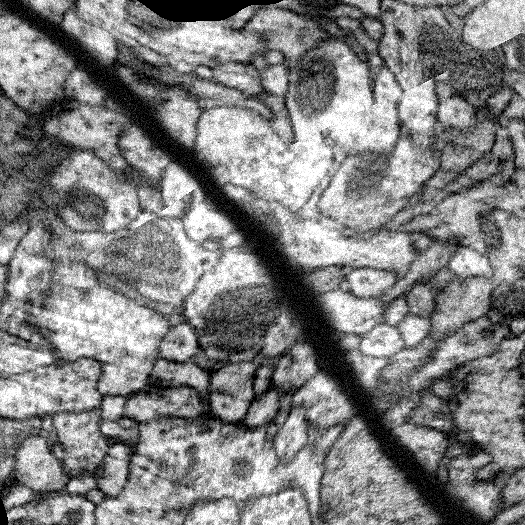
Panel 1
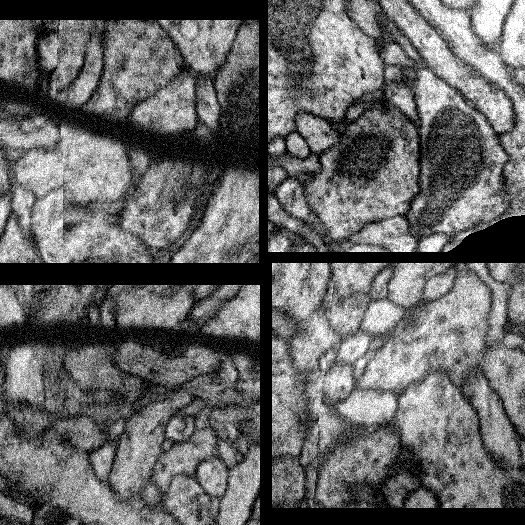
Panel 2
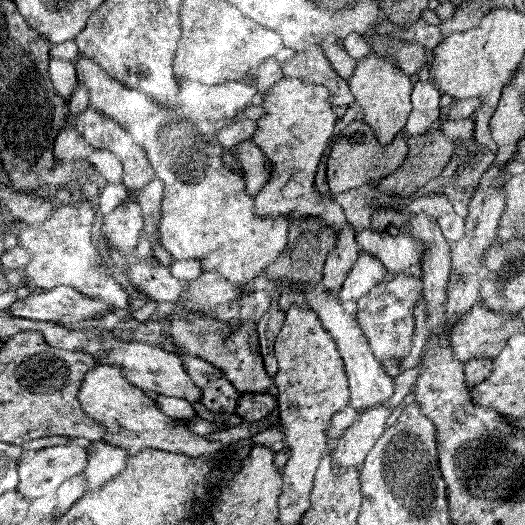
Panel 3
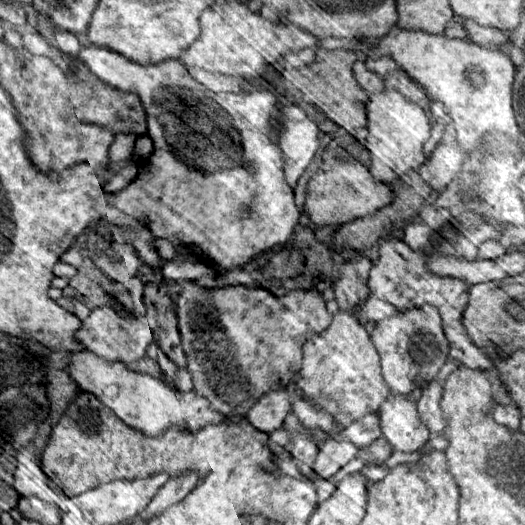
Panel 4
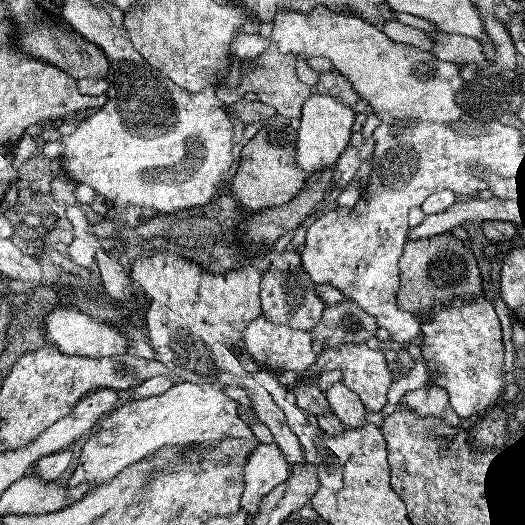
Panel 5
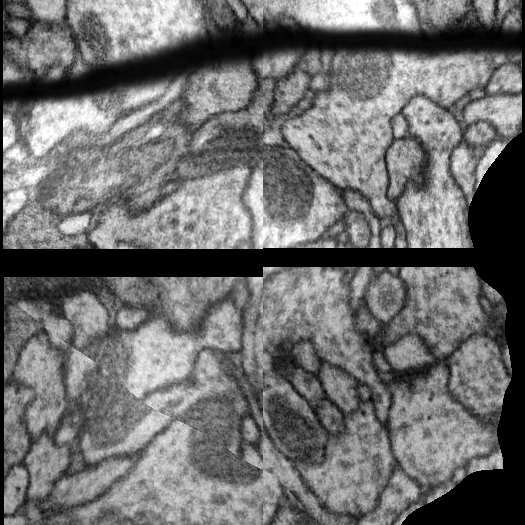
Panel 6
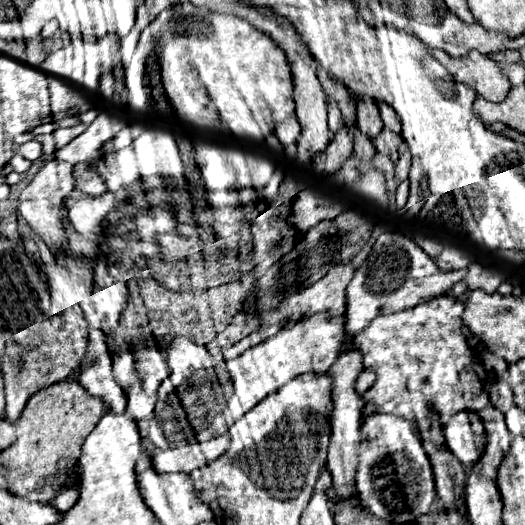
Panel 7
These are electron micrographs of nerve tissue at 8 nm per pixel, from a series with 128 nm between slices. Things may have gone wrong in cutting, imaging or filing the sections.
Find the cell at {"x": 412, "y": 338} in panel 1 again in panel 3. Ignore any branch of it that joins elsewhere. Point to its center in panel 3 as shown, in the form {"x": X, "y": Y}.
{"x": 406, "y": 255}

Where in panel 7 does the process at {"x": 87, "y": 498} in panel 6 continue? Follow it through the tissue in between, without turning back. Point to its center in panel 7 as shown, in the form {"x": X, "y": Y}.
{"x": 187, "y": 460}

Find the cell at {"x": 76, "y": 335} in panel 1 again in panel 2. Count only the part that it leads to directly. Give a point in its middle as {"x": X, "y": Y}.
{"x": 249, "y": 187}

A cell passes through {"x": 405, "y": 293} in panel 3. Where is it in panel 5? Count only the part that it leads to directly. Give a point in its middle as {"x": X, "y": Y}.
{"x": 344, "y": 325}

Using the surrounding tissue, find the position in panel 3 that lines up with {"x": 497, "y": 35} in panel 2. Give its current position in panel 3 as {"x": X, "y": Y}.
{"x": 347, "y": 366}

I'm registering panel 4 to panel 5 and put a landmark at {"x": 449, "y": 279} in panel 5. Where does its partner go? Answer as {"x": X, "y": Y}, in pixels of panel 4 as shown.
{"x": 523, "y": 313}

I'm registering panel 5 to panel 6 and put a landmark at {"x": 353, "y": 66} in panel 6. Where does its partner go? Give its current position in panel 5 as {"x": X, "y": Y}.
{"x": 385, "y": 170}

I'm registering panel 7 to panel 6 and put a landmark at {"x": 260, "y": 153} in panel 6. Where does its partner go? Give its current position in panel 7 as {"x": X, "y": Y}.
{"x": 367, "y": 242}

